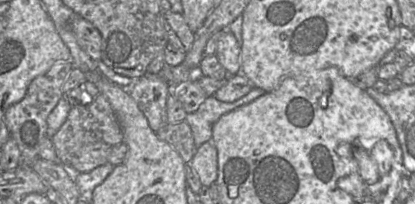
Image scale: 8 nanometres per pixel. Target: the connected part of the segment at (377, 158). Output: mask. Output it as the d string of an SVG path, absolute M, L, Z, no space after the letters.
M385 141L377 142L370 151L354 147L352 157L357 163L361 178L366 183L376 183L388 174L392 165L392 151Z

